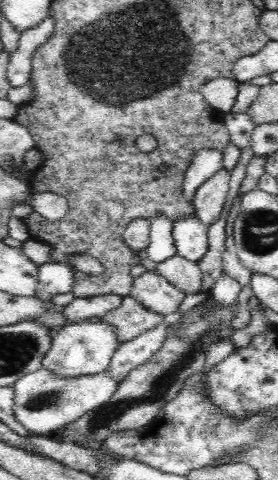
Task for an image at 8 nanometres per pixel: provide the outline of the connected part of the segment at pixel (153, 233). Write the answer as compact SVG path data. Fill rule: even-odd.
M157 215L150 220L150 243L146 252L156 263L177 255L172 235L173 227L174 222L167 219L167 215Z

